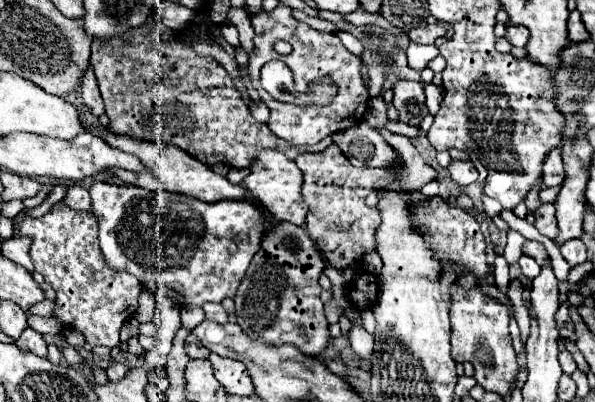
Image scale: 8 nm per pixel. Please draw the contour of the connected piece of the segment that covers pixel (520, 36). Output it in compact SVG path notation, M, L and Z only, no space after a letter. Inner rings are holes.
M506 24L506 34L504 34L504 38L506 38L512 46L524 48L524 46L528 44L528 30L524 30L524 26Z

